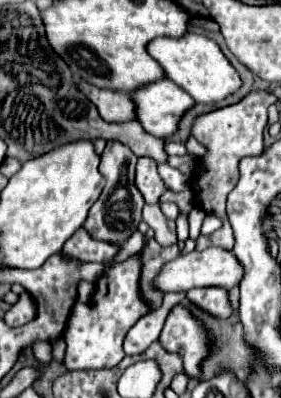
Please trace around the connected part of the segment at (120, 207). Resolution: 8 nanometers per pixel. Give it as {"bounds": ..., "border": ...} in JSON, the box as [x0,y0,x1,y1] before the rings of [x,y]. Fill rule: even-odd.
{"bounds":[83,143,143,243],"border":[[[109,143],[101,155],[99,171],[105,177],[107,185],[97,199],[97,203],[91,207],[87,221],[83,223],[85,231],[93,235],[93,239],[103,239],[105,243],[125,243],[135,231],[141,221],[141,209],[143,209],[143,197],[135,187],[135,163],[137,157],[129,151],[129,147],[121,143]]]}

